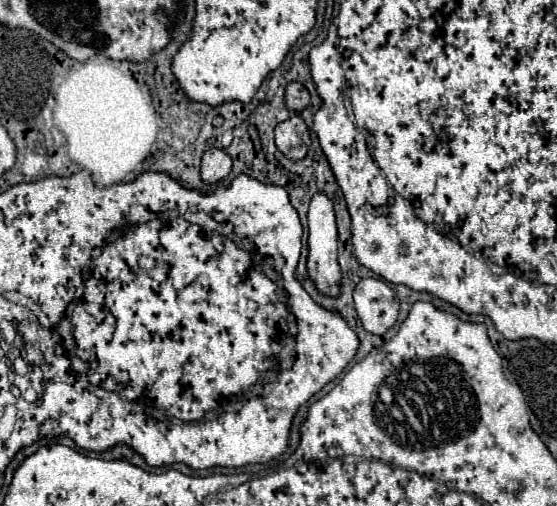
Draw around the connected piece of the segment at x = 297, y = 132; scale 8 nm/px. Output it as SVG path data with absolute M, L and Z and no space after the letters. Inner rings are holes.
M300 115L276 125L276 147L290 159L304 159L310 149L310 131Z

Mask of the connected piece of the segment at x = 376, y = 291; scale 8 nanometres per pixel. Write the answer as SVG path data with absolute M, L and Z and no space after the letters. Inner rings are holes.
M362 279L354 289L356 313L366 331L382 335L398 317L398 297L380 279Z

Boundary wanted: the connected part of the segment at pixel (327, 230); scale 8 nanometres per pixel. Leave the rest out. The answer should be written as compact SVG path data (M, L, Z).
M318 191L310 201L308 211L308 273L316 283L318 291L336 295L336 285L340 285L340 267L336 261L338 231L334 205L326 193Z

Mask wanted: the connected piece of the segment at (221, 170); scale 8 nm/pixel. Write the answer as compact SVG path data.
M212 147L202 155L202 179L206 183L216 183L224 179L230 173L230 169L232 169L232 159L222 149Z

